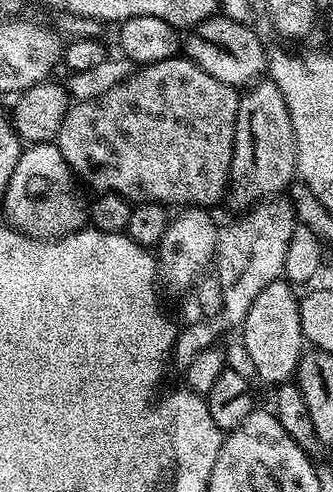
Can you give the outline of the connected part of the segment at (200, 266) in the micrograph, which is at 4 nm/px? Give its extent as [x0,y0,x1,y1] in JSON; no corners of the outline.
[157,206,219,294]

